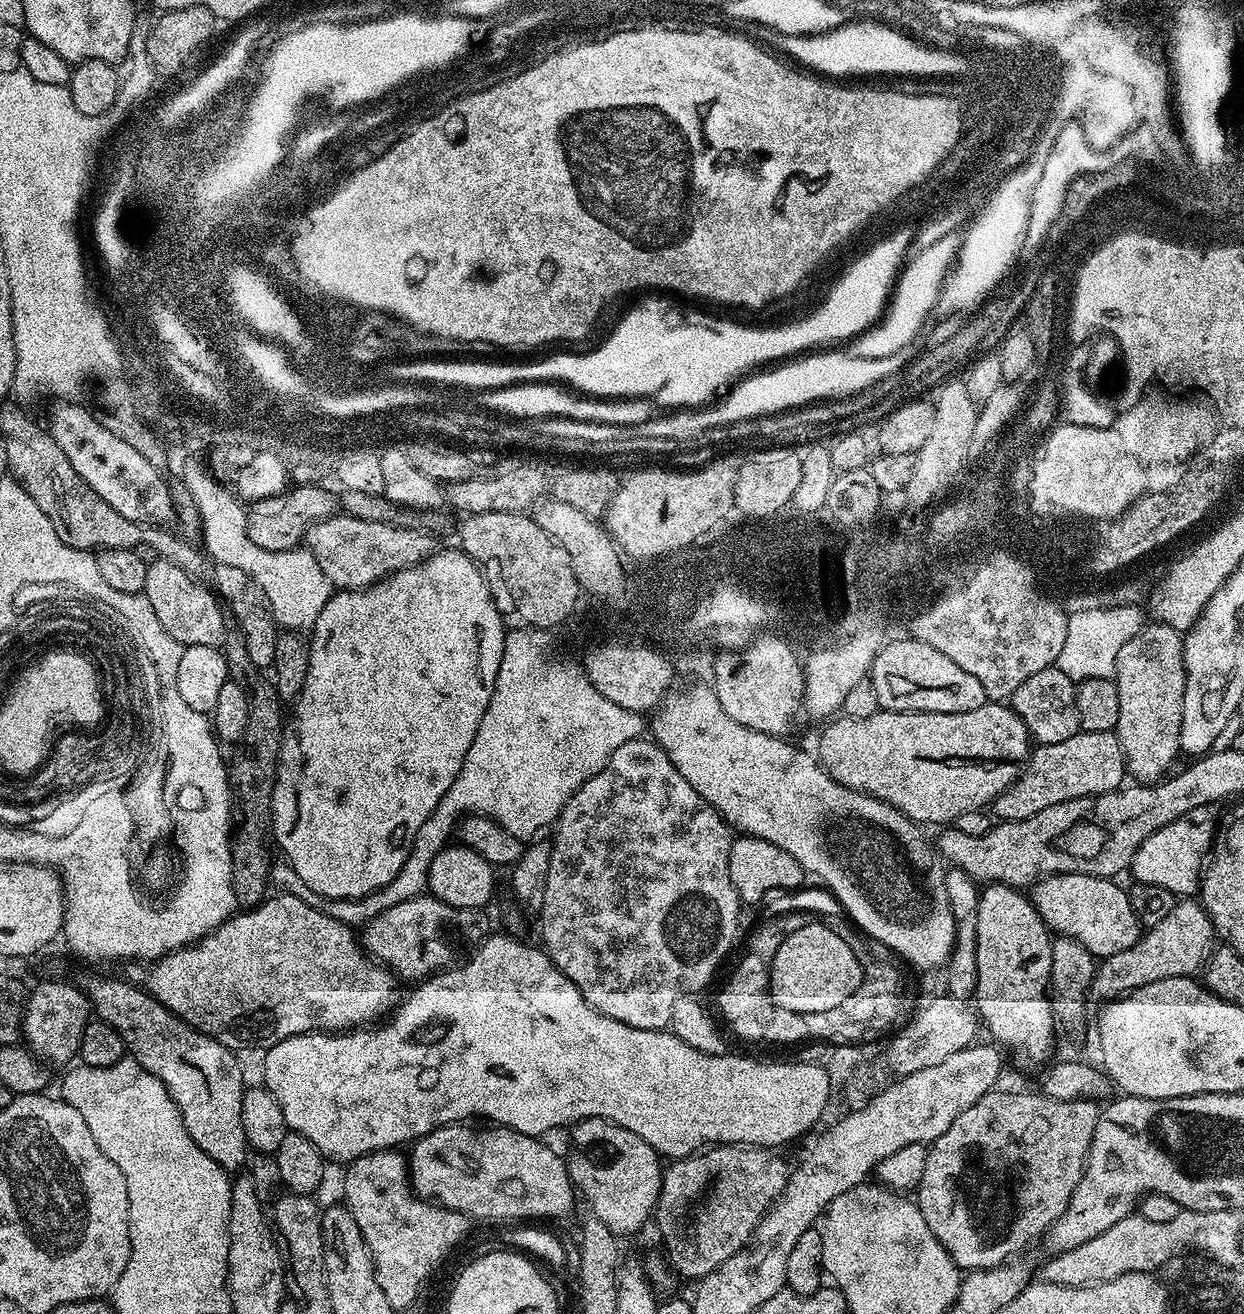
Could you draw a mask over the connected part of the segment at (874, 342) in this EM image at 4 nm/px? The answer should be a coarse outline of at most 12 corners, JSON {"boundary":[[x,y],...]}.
{"boundary":[[946,234],[903,265],[900,296],[884,328],[860,334],[862,356],[911,344],[908,308],[932,309],[960,255],[961,237]]}

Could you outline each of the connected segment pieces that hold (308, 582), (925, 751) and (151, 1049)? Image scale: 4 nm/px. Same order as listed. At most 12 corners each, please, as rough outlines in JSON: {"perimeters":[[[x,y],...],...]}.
{"perimeters":[[[182,484],[207,555],[248,570],[279,627],[310,630],[333,594],[307,548],[266,551],[232,520],[233,491]],[[1004,702],[841,715],[818,759],[921,826],[987,809],[1030,755]],[[88,976],[95,1019],[164,1083],[196,1145],[246,1164],[237,1053],[127,979]]]}

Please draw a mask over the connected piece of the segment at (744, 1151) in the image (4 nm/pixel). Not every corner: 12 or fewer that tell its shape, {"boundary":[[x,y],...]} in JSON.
{"boundary":[[718,1144],[664,1168],[654,1224],[699,1282],[788,1181],[775,1151]]}

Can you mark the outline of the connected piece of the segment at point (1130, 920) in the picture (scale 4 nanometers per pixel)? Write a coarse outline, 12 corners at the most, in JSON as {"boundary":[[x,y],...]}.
{"boundary":[[1057,872],[1030,899],[1056,936],[1097,958],[1142,925],[1115,879]]}

